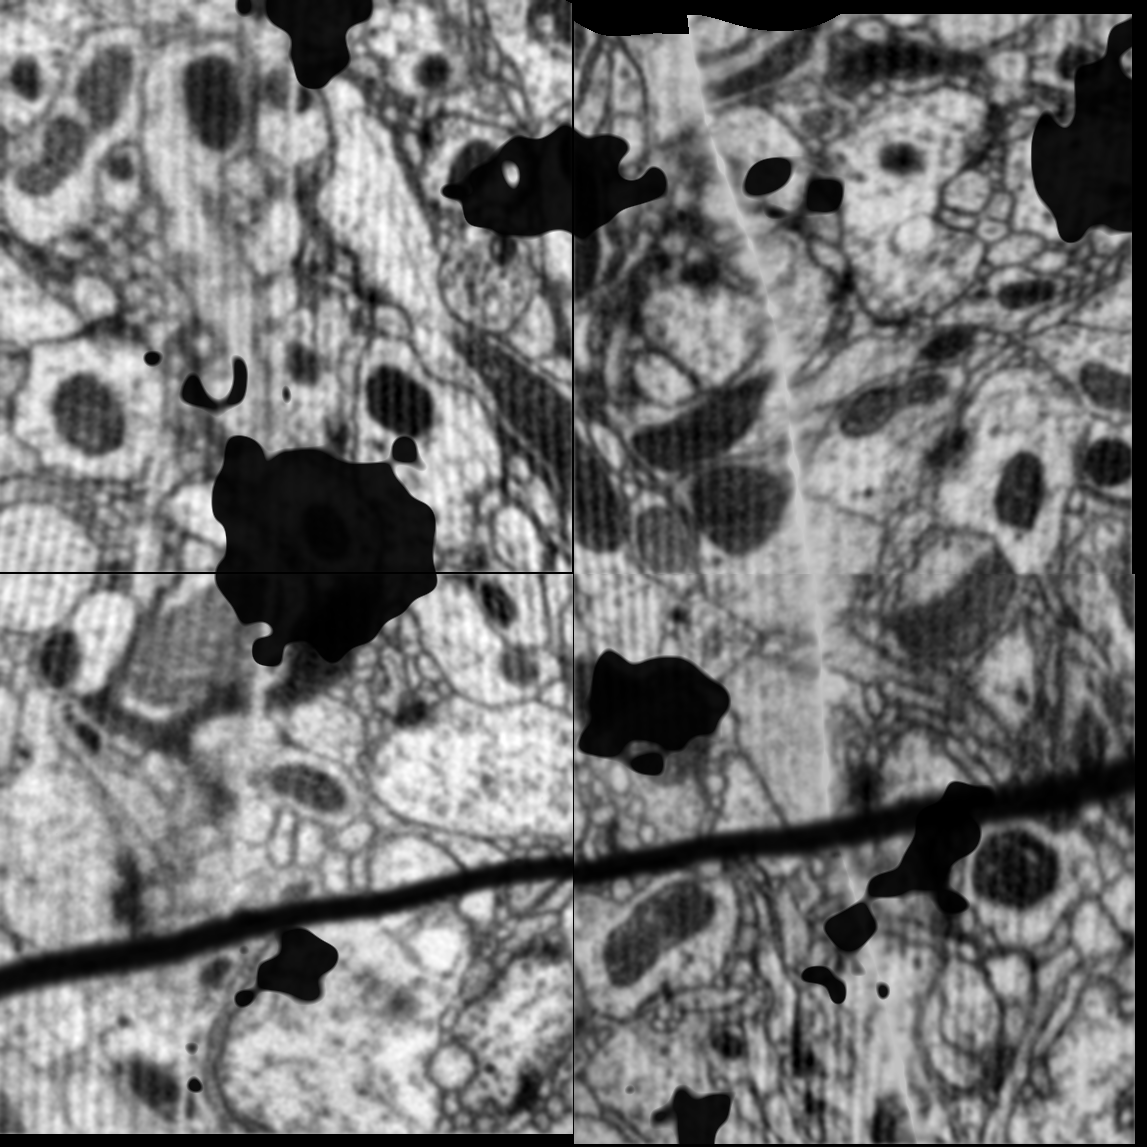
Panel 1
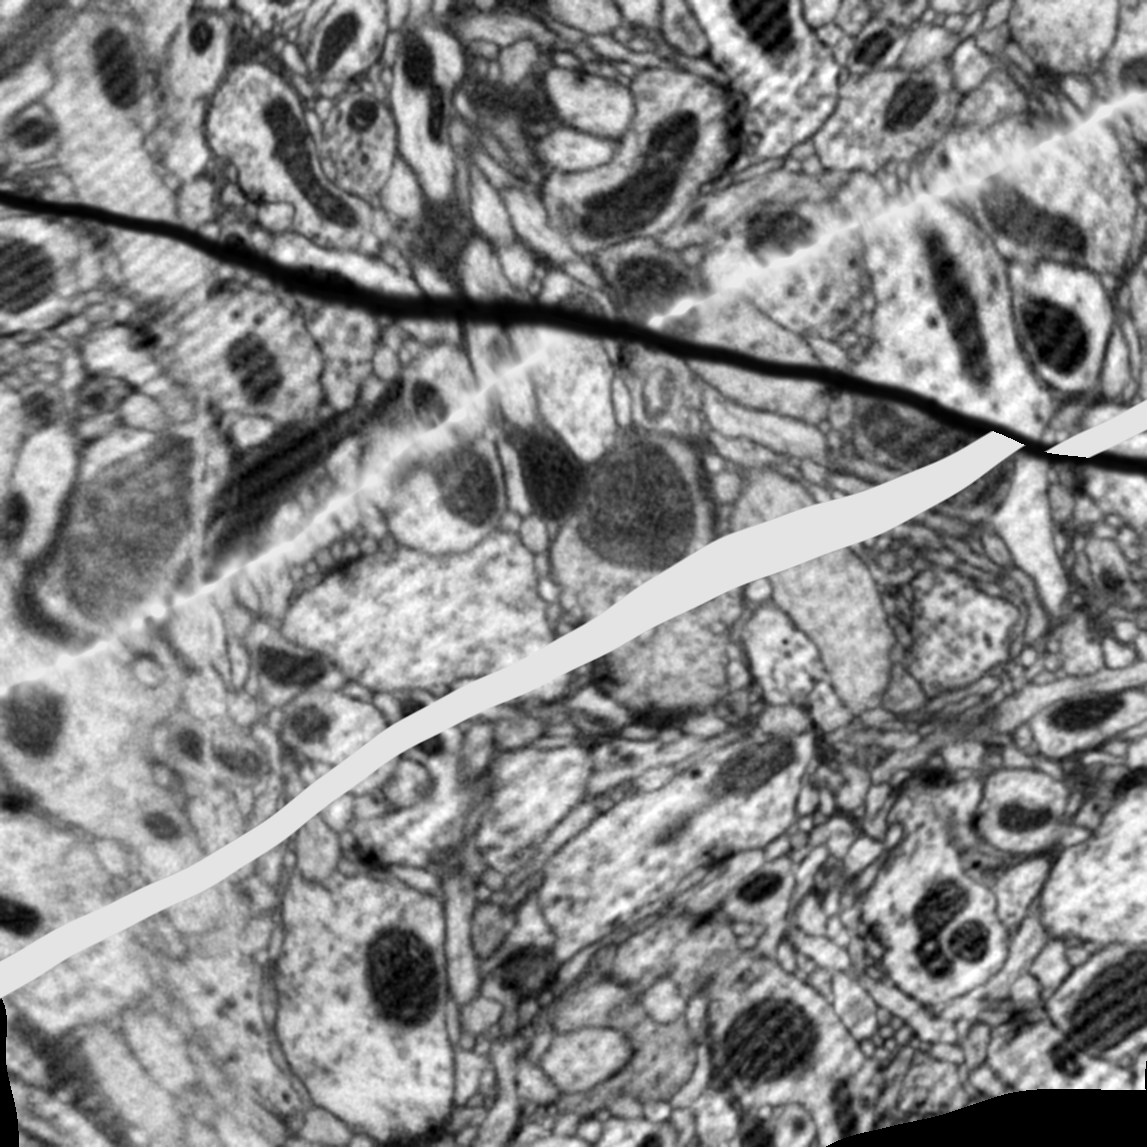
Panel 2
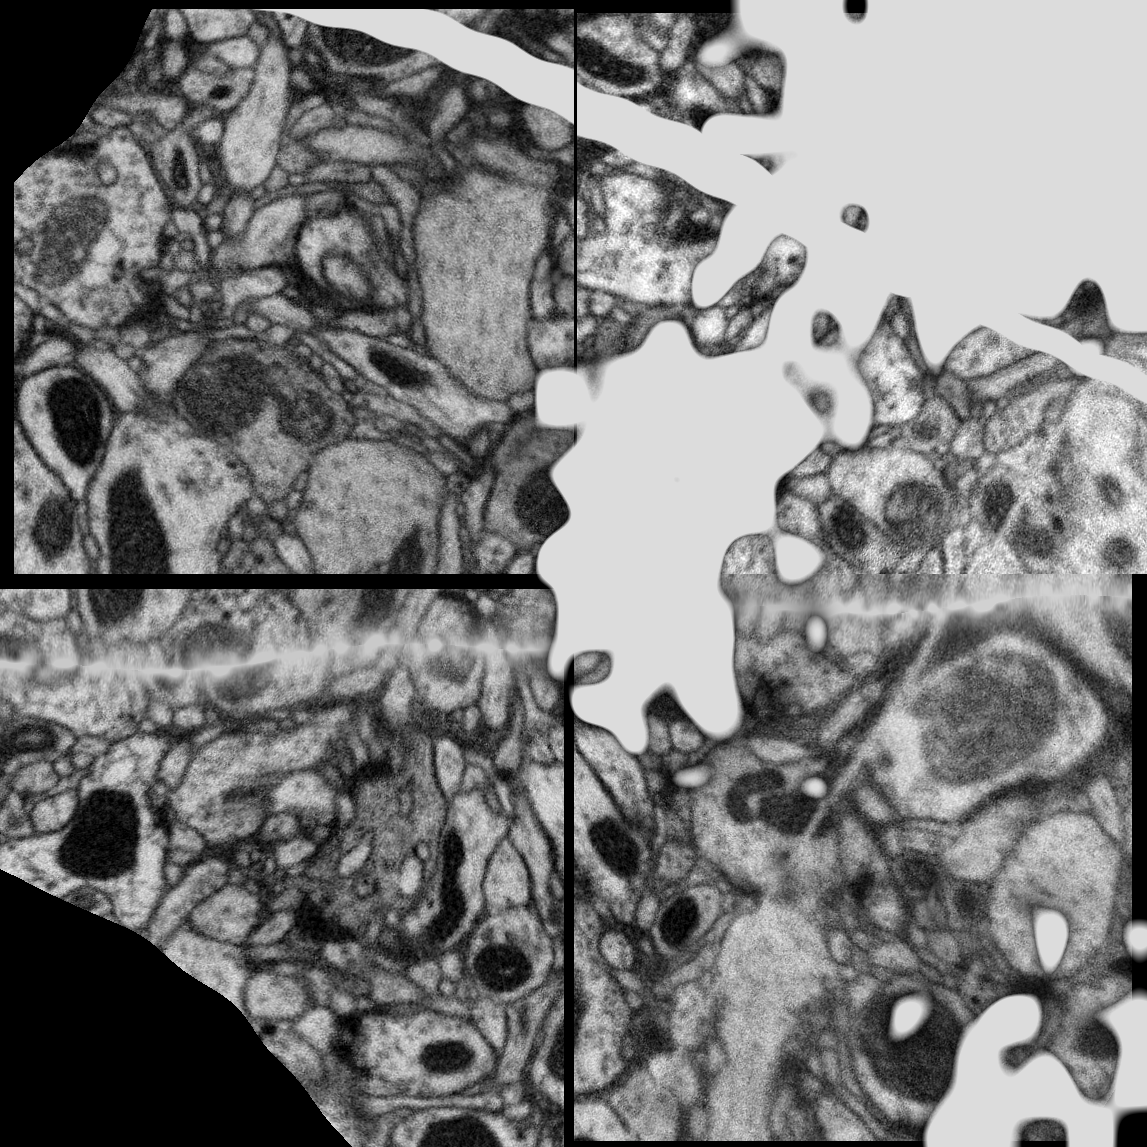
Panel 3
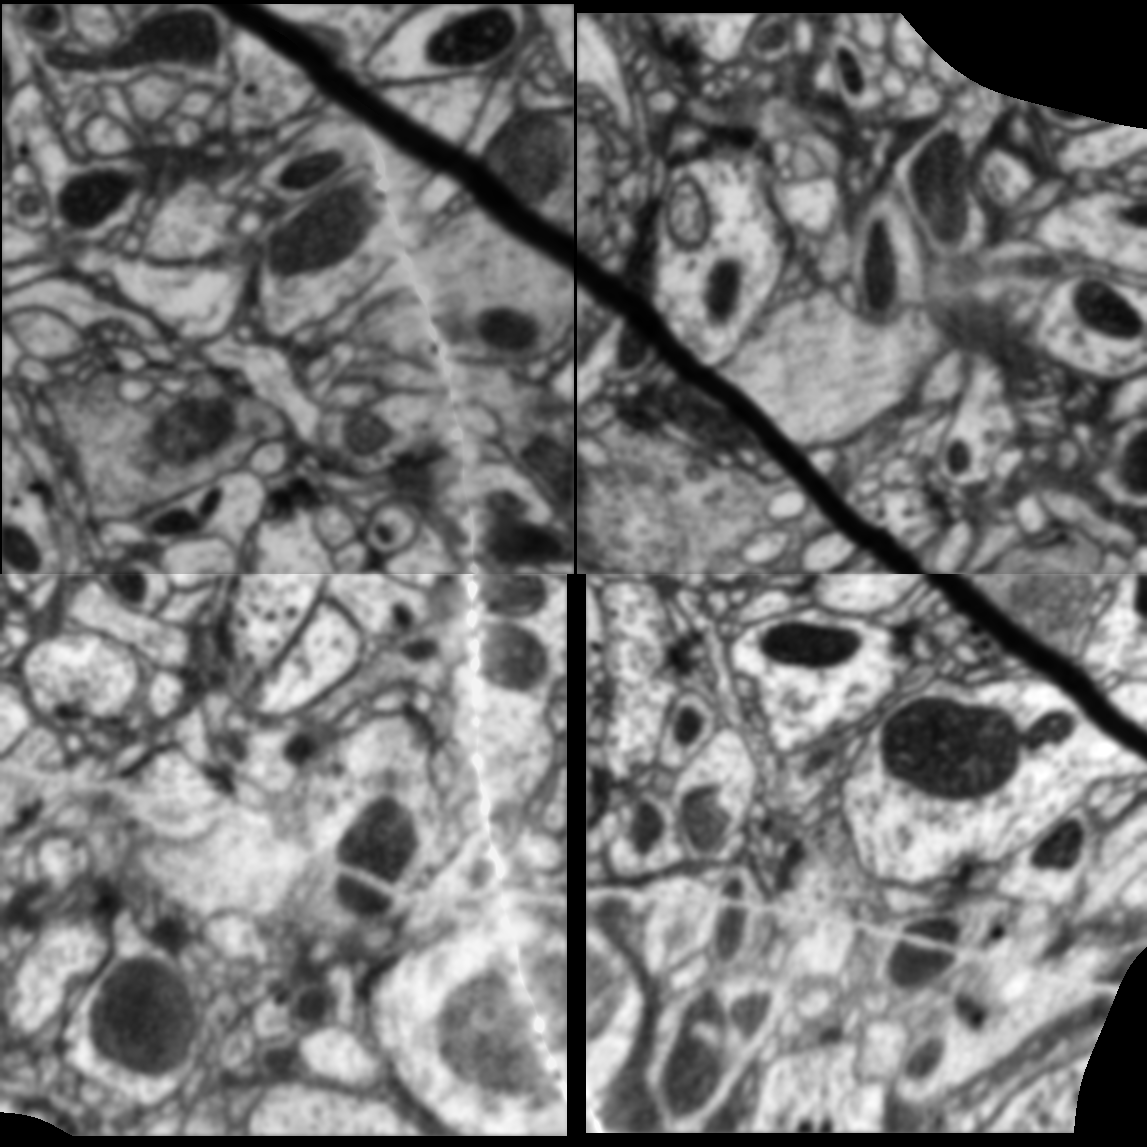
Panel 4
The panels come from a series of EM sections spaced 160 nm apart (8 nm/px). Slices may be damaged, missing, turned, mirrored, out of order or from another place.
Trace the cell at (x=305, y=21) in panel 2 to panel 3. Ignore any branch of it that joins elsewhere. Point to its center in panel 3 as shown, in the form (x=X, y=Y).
(x=524, y=1017)

